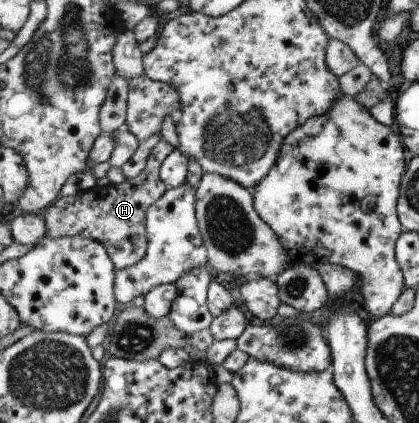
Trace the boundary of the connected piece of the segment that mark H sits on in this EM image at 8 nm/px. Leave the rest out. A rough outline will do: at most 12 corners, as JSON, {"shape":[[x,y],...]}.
{"shape":[[161,137],[135,179],[61,195],[47,237],[102,242],[117,269],[148,250],[147,212],[167,193]]}

